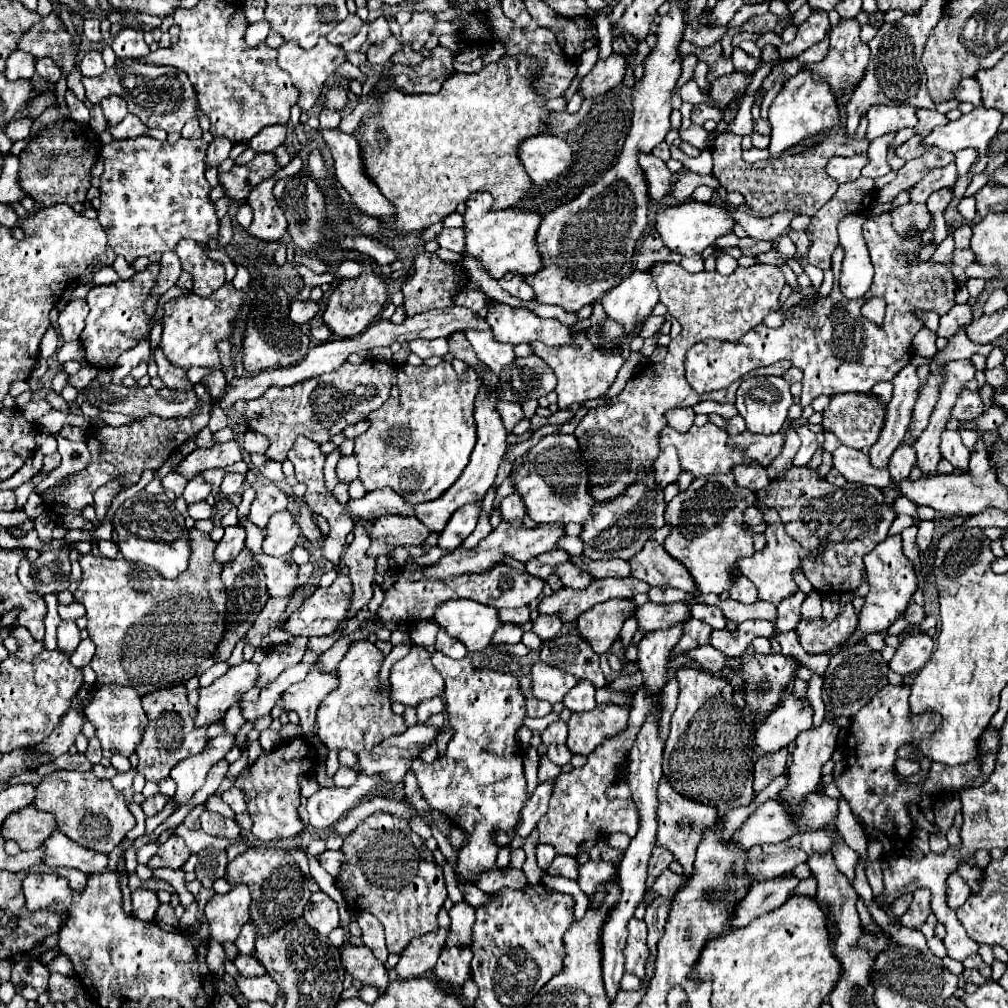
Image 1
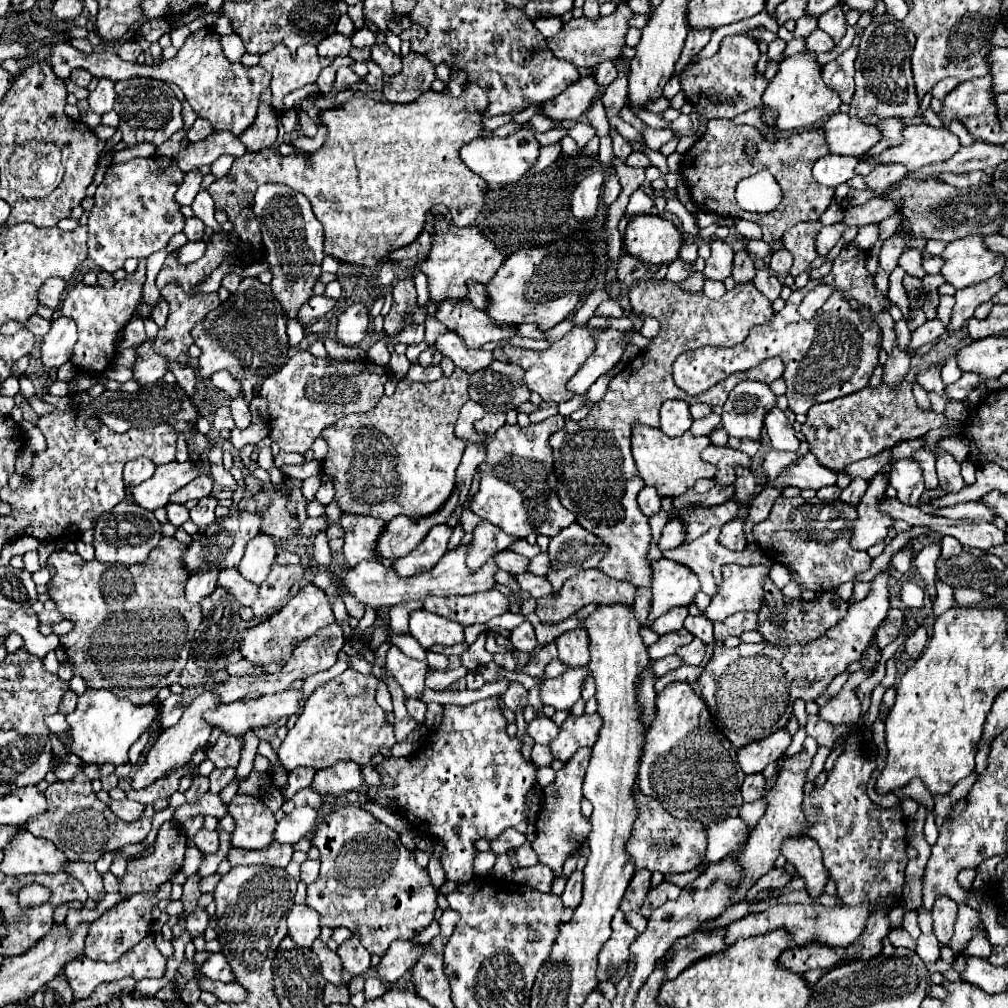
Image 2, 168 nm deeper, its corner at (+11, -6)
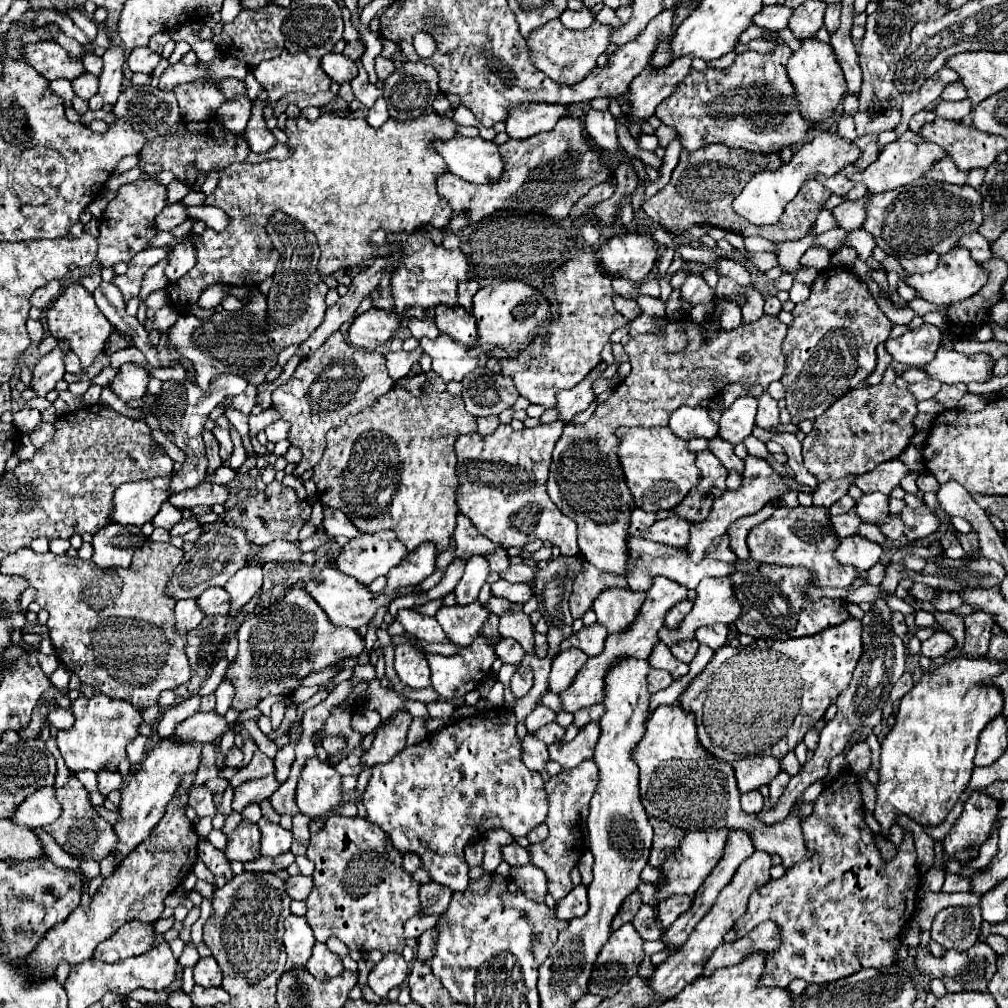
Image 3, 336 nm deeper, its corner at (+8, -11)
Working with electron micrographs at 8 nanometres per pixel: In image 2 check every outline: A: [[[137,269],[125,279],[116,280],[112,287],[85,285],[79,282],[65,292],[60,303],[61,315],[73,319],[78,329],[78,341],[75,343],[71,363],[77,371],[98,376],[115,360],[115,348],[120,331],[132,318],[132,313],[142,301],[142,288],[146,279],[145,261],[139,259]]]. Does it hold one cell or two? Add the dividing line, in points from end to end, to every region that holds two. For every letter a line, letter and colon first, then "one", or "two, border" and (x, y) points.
A: one

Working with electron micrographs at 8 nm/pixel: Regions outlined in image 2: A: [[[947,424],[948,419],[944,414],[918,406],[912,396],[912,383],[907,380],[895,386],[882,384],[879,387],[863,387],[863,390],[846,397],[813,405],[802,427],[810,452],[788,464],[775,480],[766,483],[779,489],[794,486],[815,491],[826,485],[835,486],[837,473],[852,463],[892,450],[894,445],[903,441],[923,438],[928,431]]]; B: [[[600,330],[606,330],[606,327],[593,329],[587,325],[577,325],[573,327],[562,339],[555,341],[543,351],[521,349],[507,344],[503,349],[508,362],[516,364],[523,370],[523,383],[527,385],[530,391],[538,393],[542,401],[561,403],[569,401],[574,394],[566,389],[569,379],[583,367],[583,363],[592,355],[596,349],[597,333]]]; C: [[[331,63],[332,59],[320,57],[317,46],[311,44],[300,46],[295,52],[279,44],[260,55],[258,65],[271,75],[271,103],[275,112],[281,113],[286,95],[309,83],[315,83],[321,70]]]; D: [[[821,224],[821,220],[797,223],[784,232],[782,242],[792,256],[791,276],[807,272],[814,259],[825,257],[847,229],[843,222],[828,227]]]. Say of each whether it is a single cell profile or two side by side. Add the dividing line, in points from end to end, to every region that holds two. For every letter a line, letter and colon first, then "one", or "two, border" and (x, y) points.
A: two, border (810, 451), (821, 464), (836, 473)
B: one
C: one
D: two, border (822, 226), (814, 237), (814, 249), (817, 256)

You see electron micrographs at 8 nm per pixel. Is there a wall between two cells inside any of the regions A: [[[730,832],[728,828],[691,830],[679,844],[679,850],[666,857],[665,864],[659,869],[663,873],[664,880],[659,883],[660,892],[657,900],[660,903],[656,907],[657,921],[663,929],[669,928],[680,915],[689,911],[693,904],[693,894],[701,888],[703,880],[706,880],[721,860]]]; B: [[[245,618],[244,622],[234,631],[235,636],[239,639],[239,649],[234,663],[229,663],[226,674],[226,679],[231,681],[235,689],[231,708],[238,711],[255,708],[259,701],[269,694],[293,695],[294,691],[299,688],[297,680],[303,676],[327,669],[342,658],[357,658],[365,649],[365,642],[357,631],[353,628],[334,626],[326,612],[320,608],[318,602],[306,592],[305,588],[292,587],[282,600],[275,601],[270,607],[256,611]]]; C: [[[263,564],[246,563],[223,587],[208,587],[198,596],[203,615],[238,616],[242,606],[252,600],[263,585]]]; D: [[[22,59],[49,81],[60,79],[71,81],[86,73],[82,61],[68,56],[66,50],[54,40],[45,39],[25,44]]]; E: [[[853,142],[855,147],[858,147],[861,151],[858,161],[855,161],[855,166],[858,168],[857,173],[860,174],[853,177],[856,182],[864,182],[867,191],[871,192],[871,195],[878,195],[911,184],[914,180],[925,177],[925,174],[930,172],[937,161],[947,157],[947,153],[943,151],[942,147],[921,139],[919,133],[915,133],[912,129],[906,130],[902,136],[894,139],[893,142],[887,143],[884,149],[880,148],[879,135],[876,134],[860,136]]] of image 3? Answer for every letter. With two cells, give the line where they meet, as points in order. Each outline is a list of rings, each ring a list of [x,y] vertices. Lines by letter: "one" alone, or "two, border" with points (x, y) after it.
A: two, border (692, 896), (674, 894), (660, 902)
B: one
C: two, border (223, 587), (230, 598), (229, 613)
D: one
E: two, border (881, 149), (876, 159), (866, 167), (858, 170)

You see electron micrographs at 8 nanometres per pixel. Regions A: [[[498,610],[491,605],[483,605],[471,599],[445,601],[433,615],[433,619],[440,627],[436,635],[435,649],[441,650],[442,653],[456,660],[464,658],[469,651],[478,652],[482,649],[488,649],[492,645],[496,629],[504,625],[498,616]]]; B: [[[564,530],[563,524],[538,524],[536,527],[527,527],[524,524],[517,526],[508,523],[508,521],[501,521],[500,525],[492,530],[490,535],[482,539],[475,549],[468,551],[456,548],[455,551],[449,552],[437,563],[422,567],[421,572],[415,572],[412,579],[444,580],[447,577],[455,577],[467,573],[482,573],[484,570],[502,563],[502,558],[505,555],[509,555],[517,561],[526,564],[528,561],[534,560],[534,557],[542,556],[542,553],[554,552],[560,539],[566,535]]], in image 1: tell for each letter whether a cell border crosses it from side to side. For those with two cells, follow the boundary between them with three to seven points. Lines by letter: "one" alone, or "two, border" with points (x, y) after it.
A: two, border (440, 628), (444, 627), (468, 651)
B: one

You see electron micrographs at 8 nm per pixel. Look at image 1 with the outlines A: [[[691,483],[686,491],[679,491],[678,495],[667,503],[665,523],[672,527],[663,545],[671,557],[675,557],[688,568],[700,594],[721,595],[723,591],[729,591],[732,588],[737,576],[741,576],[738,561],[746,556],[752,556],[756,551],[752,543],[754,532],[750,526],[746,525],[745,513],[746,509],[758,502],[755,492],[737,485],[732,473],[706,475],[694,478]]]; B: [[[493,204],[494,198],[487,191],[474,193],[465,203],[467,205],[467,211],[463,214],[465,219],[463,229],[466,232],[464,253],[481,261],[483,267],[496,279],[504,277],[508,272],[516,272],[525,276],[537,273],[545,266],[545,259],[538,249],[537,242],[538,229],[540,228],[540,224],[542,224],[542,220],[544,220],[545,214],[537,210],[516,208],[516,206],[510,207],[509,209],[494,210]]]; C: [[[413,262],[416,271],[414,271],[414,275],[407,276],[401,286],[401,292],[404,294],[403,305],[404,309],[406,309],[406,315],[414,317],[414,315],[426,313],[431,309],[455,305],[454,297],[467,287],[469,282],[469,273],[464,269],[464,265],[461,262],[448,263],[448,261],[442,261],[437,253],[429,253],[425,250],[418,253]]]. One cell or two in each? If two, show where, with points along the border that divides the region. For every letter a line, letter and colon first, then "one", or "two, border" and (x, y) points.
A: one
B: one
C: one

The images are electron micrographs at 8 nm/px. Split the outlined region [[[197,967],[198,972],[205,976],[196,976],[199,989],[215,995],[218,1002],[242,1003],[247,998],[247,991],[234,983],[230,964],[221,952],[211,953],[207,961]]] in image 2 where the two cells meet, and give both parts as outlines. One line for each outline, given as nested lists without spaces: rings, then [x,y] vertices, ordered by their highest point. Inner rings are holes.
[[[221,952],[211,953],[202,965],[197,966],[198,972],[214,981],[222,983],[234,982],[234,975],[226,956]]]
[[[196,976],[199,989],[201,991],[209,991],[217,997],[218,1002],[224,1003],[242,1003],[247,998],[247,991],[238,983],[222,983],[220,981],[214,981],[209,978],[203,978]]]

